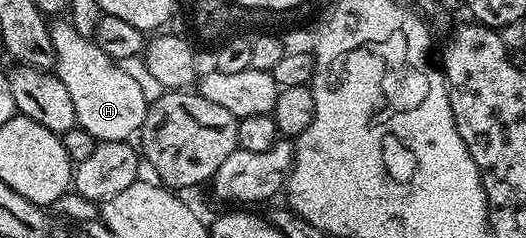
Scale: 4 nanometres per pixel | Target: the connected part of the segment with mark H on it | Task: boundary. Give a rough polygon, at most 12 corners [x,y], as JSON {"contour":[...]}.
{"contour":[[63,17],[53,70],[76,124],[130,140],[149,106],[137,81]]}

